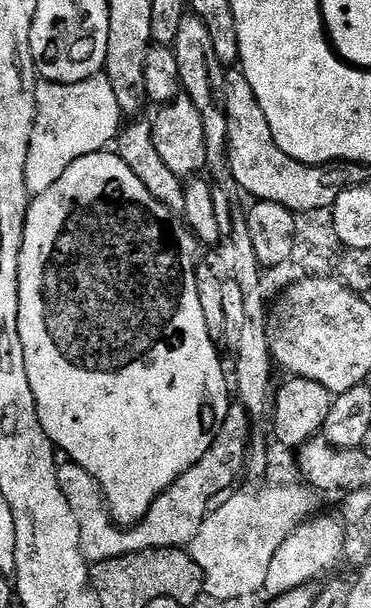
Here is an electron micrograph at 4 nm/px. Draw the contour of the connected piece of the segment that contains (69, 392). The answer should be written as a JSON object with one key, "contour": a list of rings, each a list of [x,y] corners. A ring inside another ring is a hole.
{"contour":[[[111,150],[94,152],[85,158],[77,158],[45,194],[32,199],[25,218],[25,242],[21,246],[21,266],[19,267],[19,333],[21,346],[25,346],[25,370],[29,370],[29,386],[33,386],[33,398],[37,398],[37,414],[45,434],[63,452],[70,463],[81,466],[99,484],[106,507],[112,520],[120,528],[134,528],[143,523],[153,502],[181,474],[185,474],[201,458],[217,438],[229,410],[233,406],[233,396],[229,391],[229,376],[223,373],[219,361],[217,341],[205,326],[205,314],[201,311],[201,297],[197,295],[197,263],[195,264],[197,241],[190,228],[176,213],[171,212],[145,185],[121,162],[121,158]]]}

